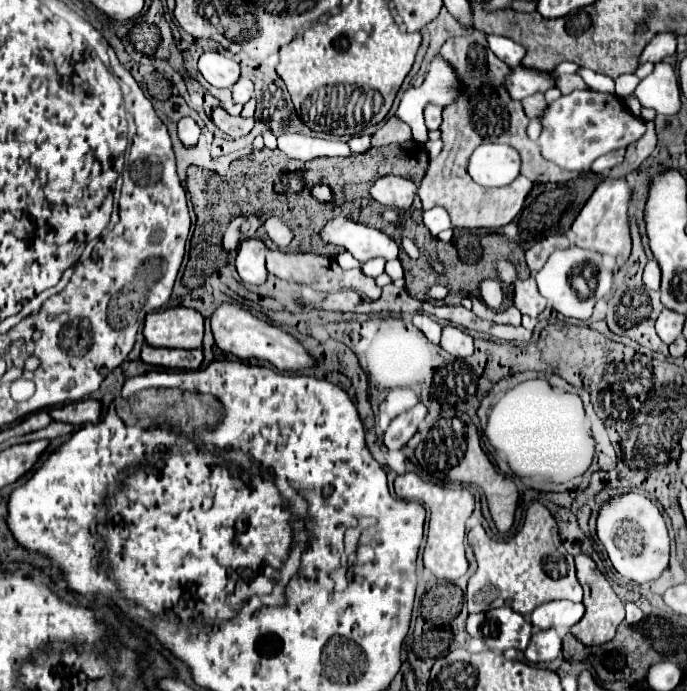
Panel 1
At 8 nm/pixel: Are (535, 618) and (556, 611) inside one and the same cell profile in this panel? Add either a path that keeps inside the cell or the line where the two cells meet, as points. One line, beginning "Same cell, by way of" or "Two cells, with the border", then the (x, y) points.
Same cell, by way of (545, 608)

